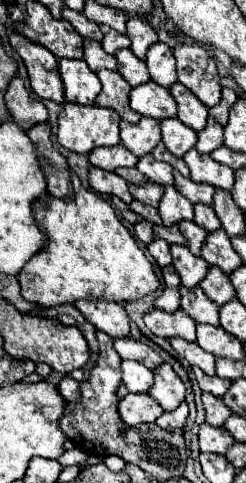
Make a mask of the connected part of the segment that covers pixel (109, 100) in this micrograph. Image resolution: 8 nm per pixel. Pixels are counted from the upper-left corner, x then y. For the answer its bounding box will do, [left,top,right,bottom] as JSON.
[95,68,141,124]

